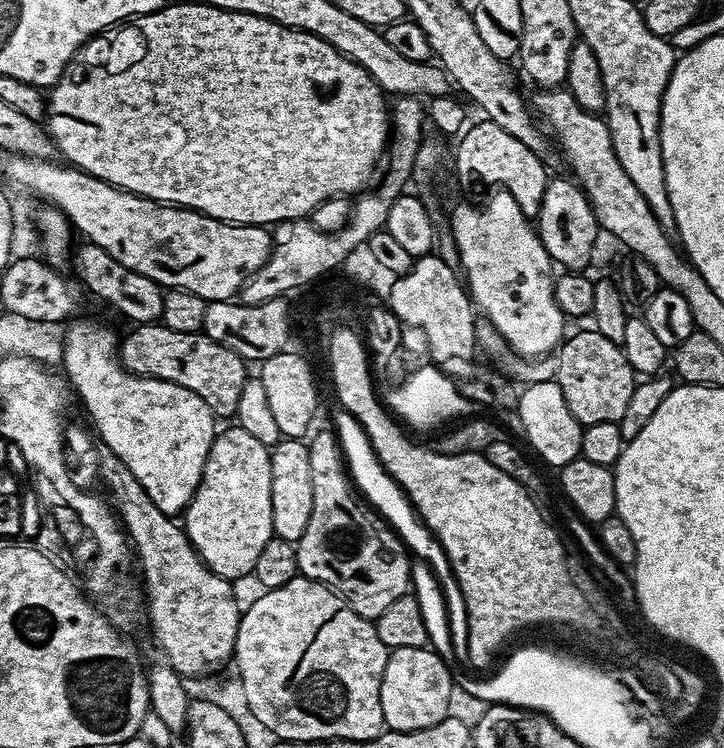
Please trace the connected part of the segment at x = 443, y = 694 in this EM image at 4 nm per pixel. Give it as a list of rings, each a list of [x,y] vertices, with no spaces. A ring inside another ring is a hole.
[[[431,647],[426,648],[393,648],[389,651],[386,670],[382,674],[382,714],[385,725],[394,732],[413,732],[426,730],[442,722],[450,714],[454,676],[447,668],[445,657],[439,656]]]

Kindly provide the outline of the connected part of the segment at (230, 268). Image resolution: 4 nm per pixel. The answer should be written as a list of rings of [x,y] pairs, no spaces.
[[[8,154],[4,159],[4,176],[16,188],[29,192],[44,200],[45,205],[64,213],[68,223],[90,244],[102,246],[122,266],[138,274],[154,278],[165,289],[185,288],[190,294],[198,294],[206,301],[231,300],[244,287],[245,282],[268,260],[272,252],[273,233],[258,224],[225,224],[193,208],[178,208],[161,204],[159,200],[148,200],[133,192],[116,188],[110,182],[99,180],[97,176],[83,172],[80,168],[67,166],[52,160],[39,160],[26,156]]]

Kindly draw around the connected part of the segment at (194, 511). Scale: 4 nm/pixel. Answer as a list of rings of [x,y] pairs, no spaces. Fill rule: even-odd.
[[[239,426],[219,433],[210,446],[198,490],[182,513],[182,531],[200,561],[223,580],[237,582],[256,571],[258,554],[274,538],[270,502],[269,445]]]

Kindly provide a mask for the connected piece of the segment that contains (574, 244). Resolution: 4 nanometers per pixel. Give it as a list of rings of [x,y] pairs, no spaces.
[[[553,175],[542,196],[542,206],[538,217],[538,231],[546,254],[550,254],[553,265],[570,272],[580,272],[592,260],[592,251],[596,248],[598,225],[591,202],[584,189],[575,179]]]

